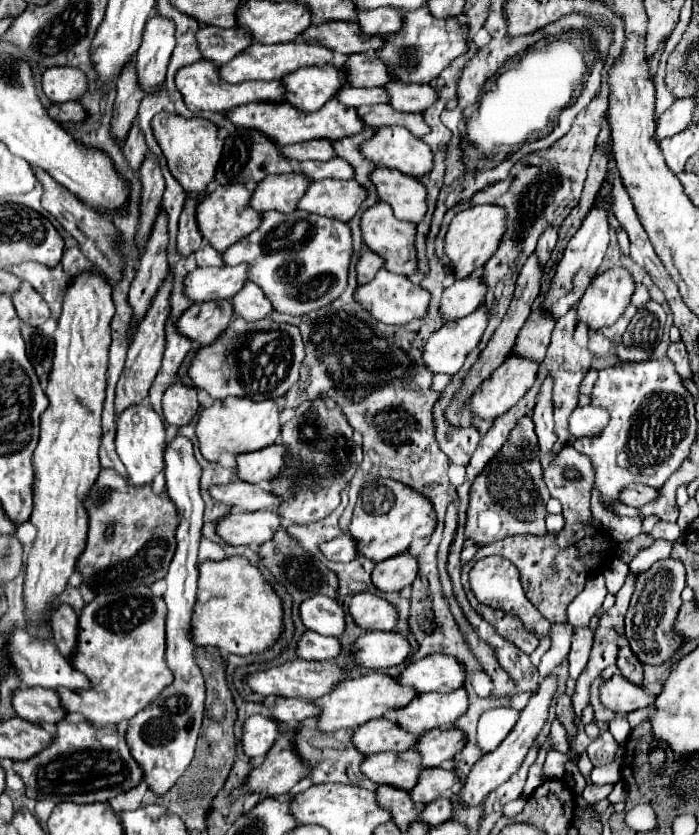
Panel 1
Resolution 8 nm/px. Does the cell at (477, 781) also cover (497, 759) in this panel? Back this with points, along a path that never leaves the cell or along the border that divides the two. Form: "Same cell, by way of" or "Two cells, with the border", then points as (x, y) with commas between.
Same cell, by way of (485, 769)

